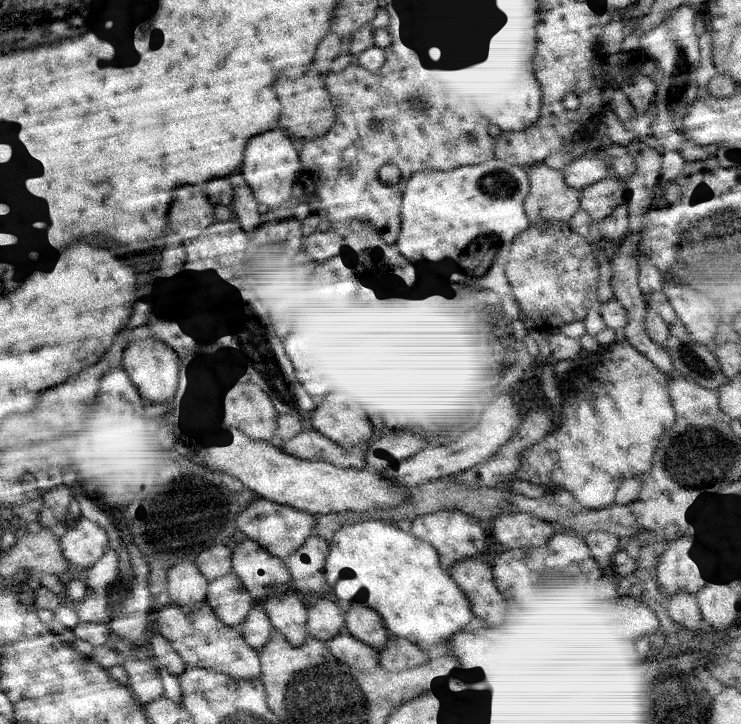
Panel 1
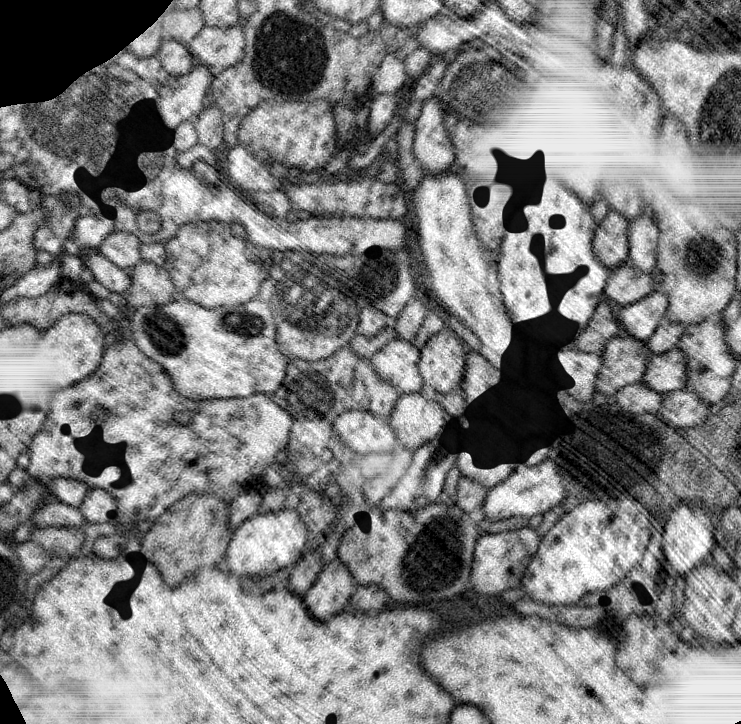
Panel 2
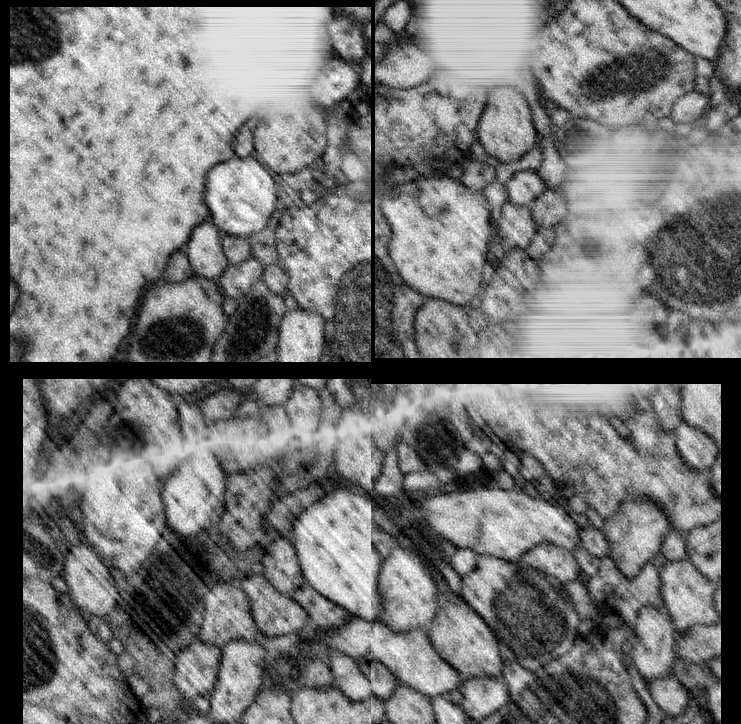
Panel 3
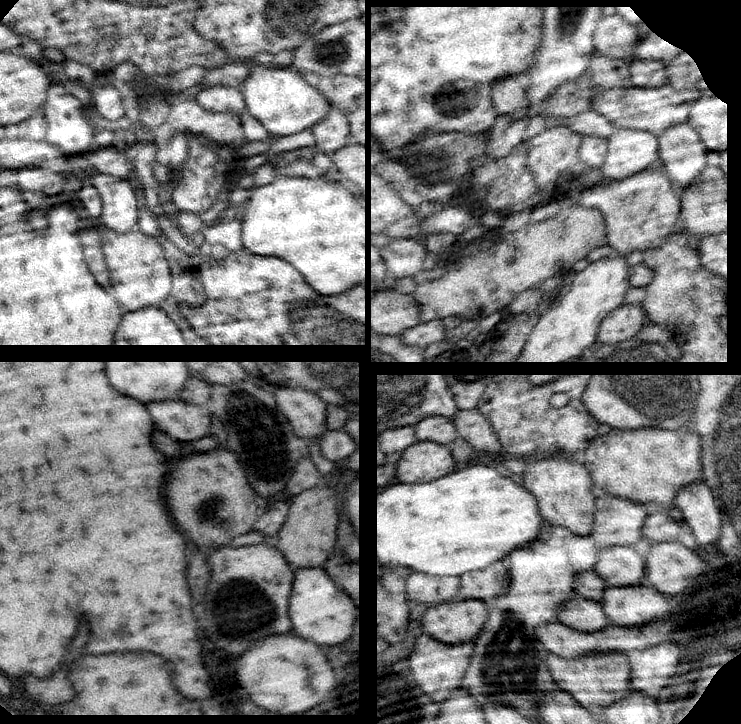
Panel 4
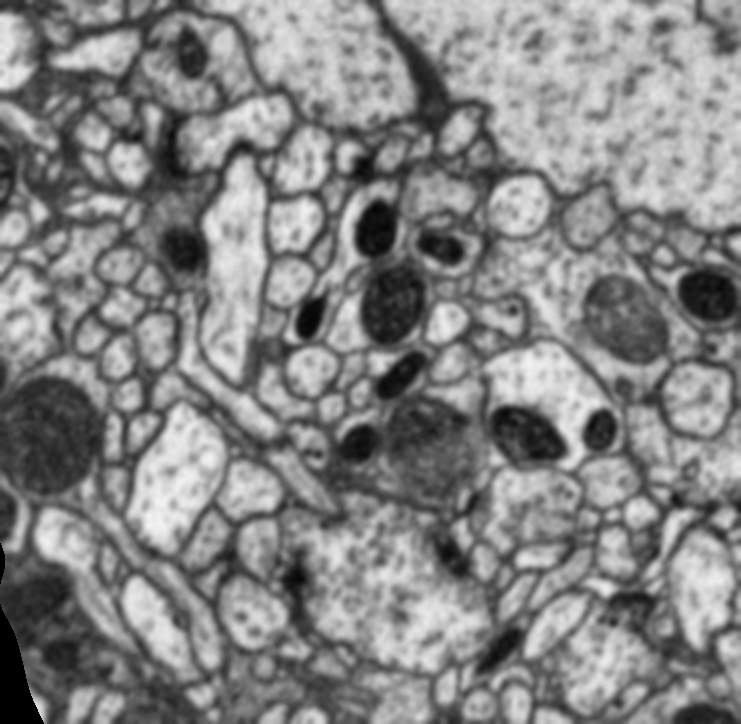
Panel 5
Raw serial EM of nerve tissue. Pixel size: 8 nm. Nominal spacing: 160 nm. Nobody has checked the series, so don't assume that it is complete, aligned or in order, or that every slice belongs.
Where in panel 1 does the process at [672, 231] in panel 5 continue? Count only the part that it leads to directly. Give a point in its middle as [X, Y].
[359, 6]

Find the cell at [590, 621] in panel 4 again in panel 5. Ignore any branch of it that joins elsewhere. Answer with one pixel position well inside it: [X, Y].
[118, 361]

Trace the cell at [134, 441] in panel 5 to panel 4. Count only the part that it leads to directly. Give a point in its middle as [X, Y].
[626, 566]

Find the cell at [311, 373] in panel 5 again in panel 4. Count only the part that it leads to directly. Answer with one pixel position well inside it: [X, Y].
[421, 461]

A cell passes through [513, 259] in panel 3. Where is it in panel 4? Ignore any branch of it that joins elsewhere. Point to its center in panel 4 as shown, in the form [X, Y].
[406, 256]

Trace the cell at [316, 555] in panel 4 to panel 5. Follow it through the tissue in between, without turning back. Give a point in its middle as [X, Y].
[288, 283]

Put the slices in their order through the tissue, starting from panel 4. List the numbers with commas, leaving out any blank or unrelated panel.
4, 3, 2, 1, 5

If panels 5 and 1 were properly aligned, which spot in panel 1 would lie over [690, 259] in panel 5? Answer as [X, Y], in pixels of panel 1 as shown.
[383, 16]

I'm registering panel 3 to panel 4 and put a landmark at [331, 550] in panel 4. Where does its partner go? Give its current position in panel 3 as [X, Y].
[233, 481]

